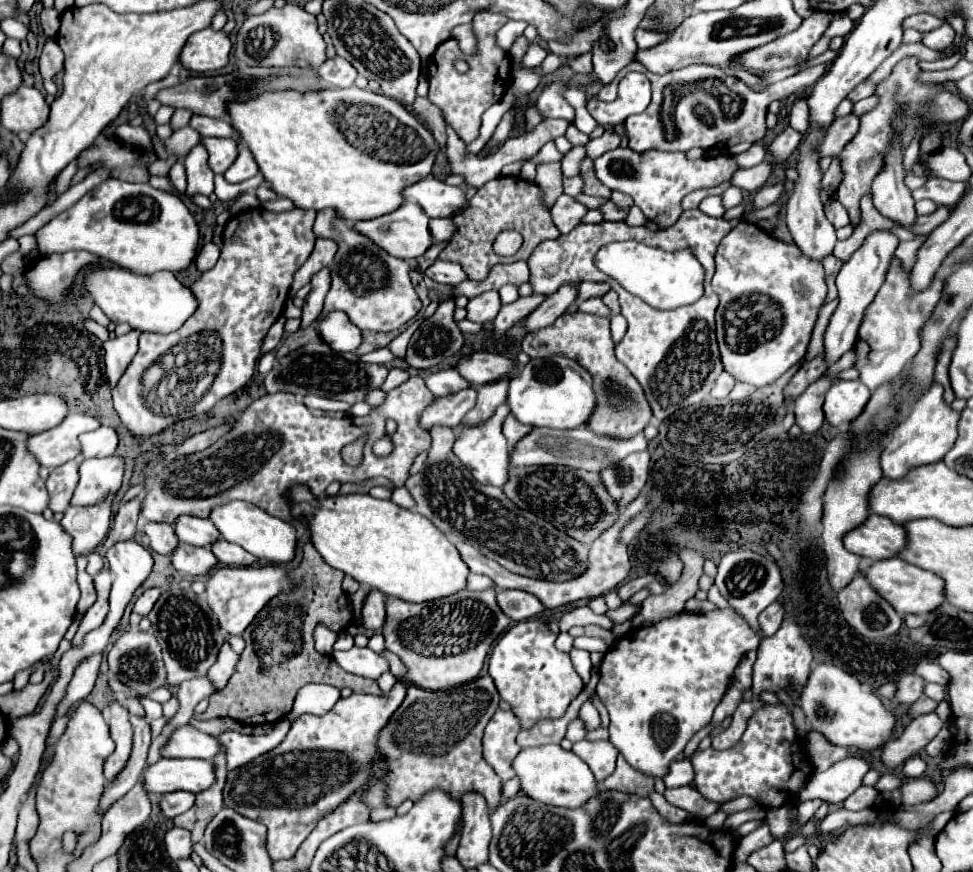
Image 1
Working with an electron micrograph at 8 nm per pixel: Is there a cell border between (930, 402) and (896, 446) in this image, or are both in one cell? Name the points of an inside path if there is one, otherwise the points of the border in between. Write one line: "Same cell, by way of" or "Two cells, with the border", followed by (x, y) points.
Same cell, by way of (914, 424)

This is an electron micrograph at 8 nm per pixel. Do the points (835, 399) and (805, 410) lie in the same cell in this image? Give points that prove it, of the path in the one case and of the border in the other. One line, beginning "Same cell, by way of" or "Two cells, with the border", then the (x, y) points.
Two cells, with the border (826, 422), (825, 412), (823, 409), (825, 395), (829, 392), (829, 389), (835, 383), (839, 382), (839, 379)

